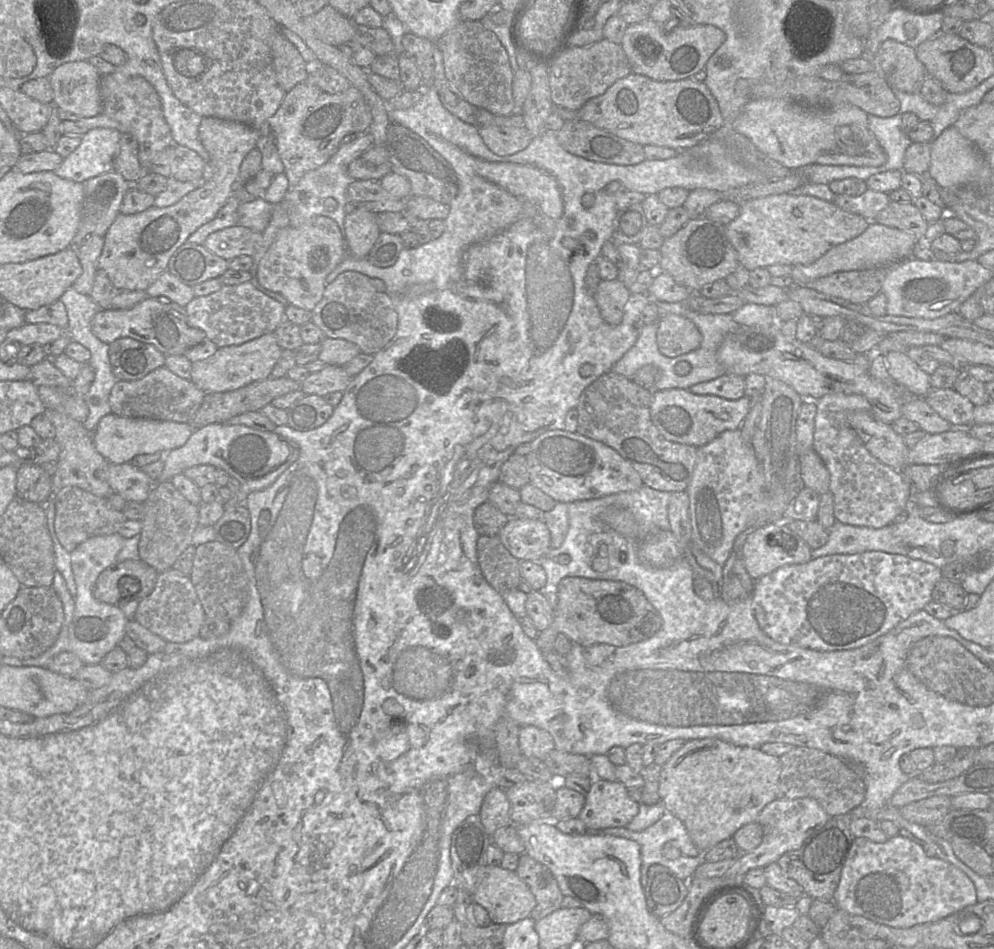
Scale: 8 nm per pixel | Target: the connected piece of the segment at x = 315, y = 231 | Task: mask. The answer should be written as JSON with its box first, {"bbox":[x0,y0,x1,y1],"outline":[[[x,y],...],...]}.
{"bbox":[257,216,345,311],"outline":[[[313,216],[298,227],[288,225],[279,230],[259,262],[257,280],[267,290],[283,296],[290,305],[312,311],[323,296],[327,275],[345,255],[344,237],[336,222],[325,216]]]}

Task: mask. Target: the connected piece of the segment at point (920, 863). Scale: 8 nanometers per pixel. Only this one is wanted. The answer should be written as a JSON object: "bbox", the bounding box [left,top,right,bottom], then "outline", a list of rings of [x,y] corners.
{"bbox":[833,836,977,928],"outline":[[[901,836],[884,843],[854,838],[833,902],[838,909],[895,928],[939,921],[977,903],[970,878],[954,865],[925,854],[921,845]]]}

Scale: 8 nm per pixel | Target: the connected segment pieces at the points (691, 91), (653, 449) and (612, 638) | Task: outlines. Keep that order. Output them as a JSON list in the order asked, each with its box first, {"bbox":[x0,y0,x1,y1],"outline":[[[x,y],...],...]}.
[{"bbox":[553,73,723,152],"outline":[[[635,73],[617,80],[602,95],[588,100],[577,111],[553,104],[553,113],[564,121],[587,121],[642,146],[655,145],[678,152],[707,140],[723,126],[719,105],[703,82],[693,78],[655,81]]]},{"bbox":[576,373,697,492],"outline":[[[604,373],[579,397],[576,432],[614,449],[633,466],[645,486],[664,492],[685,491],[693,476],[697,447],[674,443],[661,435],[650,416],[653,392],[622,374]]]},{"bbox":[534,577,662,655],"outline":[[[565,577],[558,584],[558,603],[551,625],[538,633],[534,640],[545,655],[554,651],[559,633],[565,634],[573,644],[589,647],[596,644],[627,646],[644,641],[662,627],[662,618],[634,586],[621,581]]]}]

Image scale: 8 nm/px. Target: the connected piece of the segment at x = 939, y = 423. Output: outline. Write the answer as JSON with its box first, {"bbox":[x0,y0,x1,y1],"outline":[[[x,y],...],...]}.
{"bbox":[902,396,953,434],"outline":[[[911,396],[902,405],[902,416],[915,422],[921,430],[928,434],[939,434],[949,431],[953,425],[943,419],[929,406],[924,397]]]}

